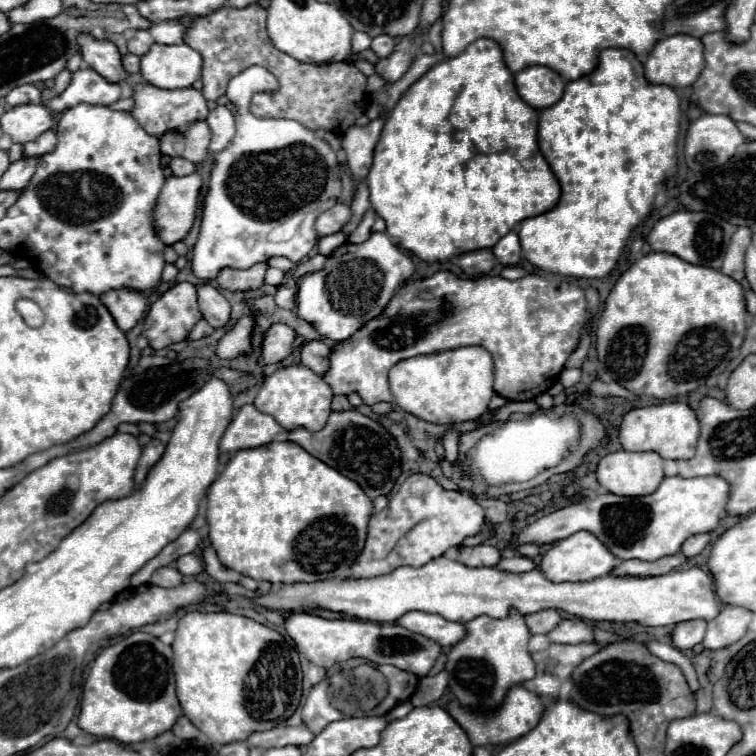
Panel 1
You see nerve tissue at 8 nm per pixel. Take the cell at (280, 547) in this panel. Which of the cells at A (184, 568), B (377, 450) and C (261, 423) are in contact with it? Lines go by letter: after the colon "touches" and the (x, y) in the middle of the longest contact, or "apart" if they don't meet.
A: apart
B: touches (329, 466)
C: touches (253, 448)

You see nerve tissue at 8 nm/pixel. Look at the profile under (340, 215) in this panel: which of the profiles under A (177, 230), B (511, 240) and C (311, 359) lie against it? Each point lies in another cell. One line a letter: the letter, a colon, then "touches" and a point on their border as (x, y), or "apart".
A: apart
B: apart
C: apart

